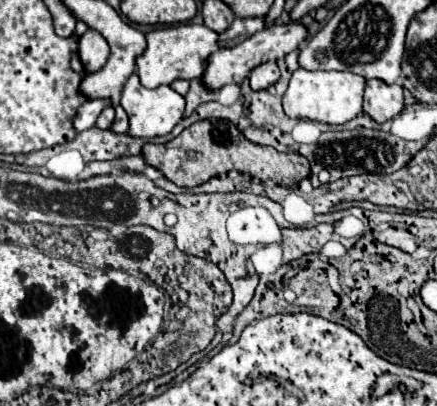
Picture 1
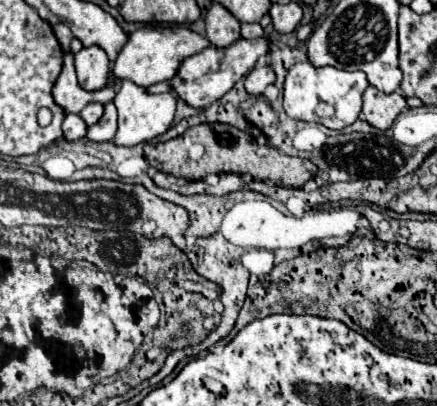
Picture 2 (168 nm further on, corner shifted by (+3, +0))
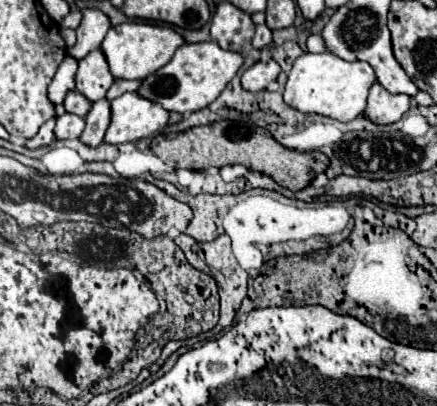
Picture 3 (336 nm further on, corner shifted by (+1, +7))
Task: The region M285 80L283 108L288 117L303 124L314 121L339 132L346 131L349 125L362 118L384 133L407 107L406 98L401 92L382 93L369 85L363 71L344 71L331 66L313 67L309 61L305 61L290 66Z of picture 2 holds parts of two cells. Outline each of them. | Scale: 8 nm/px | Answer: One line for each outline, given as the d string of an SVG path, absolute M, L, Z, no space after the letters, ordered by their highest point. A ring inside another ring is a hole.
M305 61L290 66L285 80L283 108L292 119L303 124L314 121L341 132L362 118L363 93L369 87L363 71L344 71L331 66L313 67Z
M369 85L363 93L362 119L384 133L406 107L406 98L401 92L382 93Z

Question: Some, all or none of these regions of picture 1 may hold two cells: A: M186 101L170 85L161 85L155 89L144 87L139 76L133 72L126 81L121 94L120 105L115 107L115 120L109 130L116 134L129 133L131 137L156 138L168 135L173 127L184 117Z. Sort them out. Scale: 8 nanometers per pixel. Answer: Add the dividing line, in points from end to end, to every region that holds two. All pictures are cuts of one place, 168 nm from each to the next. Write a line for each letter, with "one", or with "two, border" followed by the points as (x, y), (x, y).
A: two, border (120, 103), (128, 119), (128, 132)

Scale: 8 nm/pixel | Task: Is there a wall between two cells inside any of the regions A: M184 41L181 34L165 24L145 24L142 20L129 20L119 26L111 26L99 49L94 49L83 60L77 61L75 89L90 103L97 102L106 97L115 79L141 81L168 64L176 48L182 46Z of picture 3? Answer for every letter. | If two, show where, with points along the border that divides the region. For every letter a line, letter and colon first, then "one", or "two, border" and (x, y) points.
A: two, border (100, 49), (105, 57), (109, 72), (115, 78)

